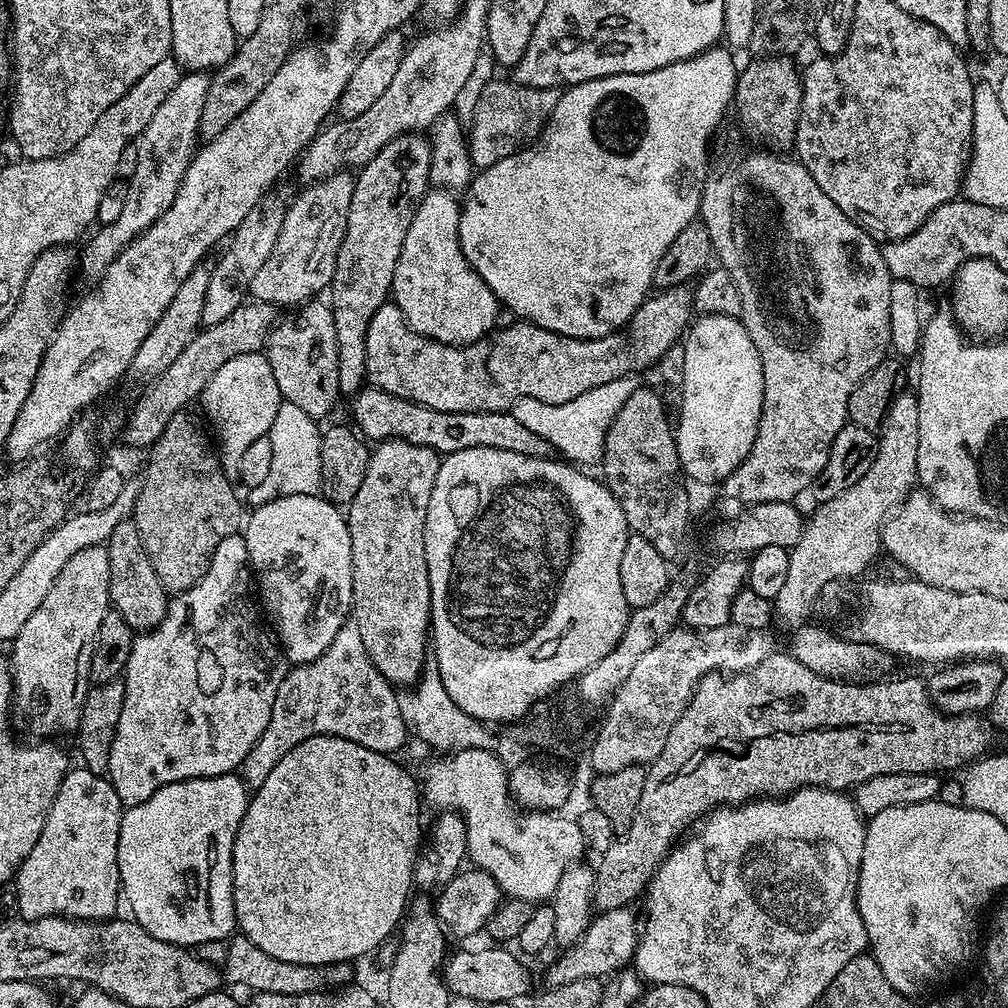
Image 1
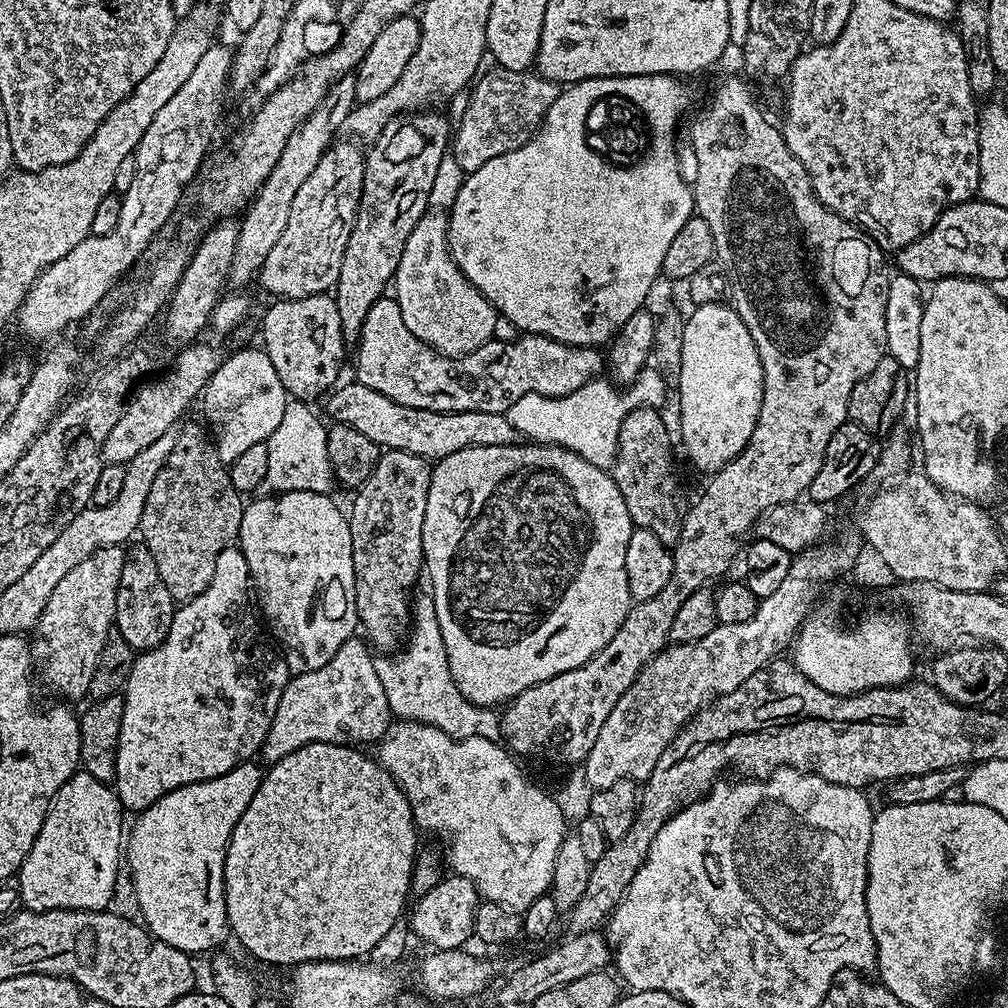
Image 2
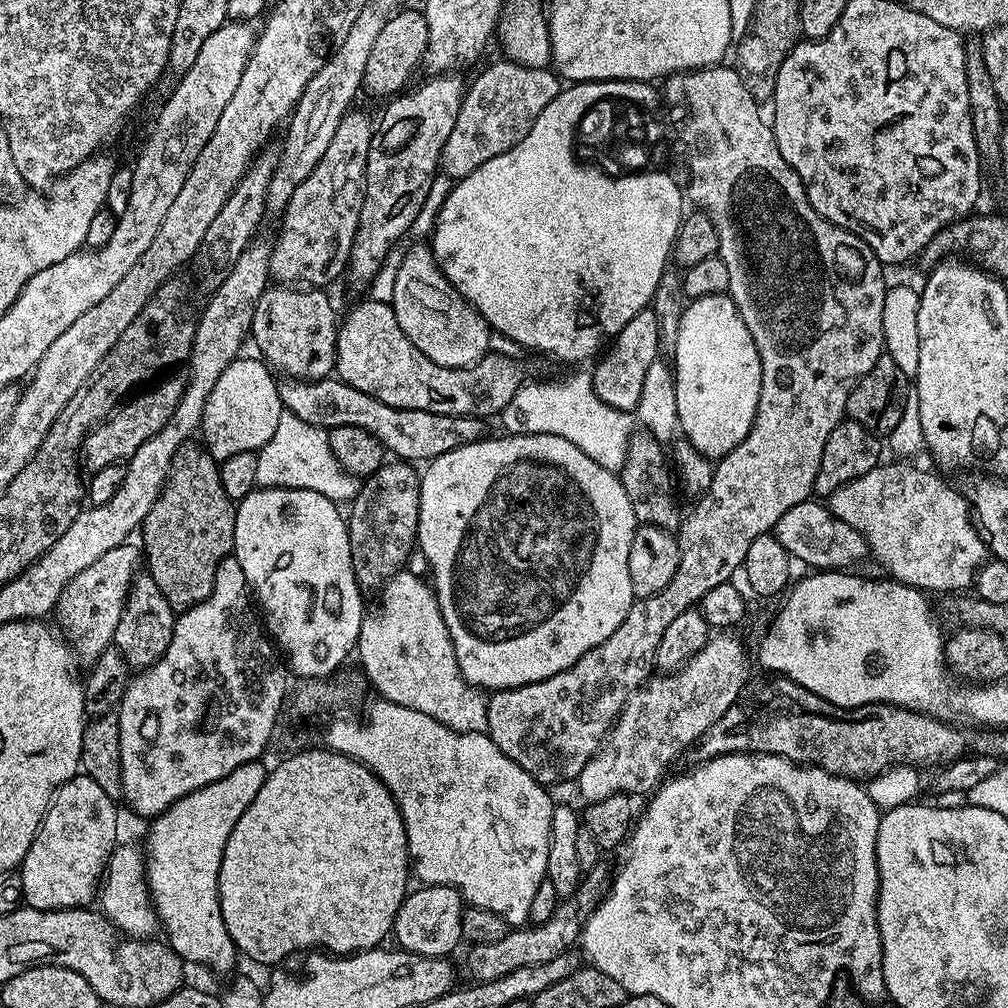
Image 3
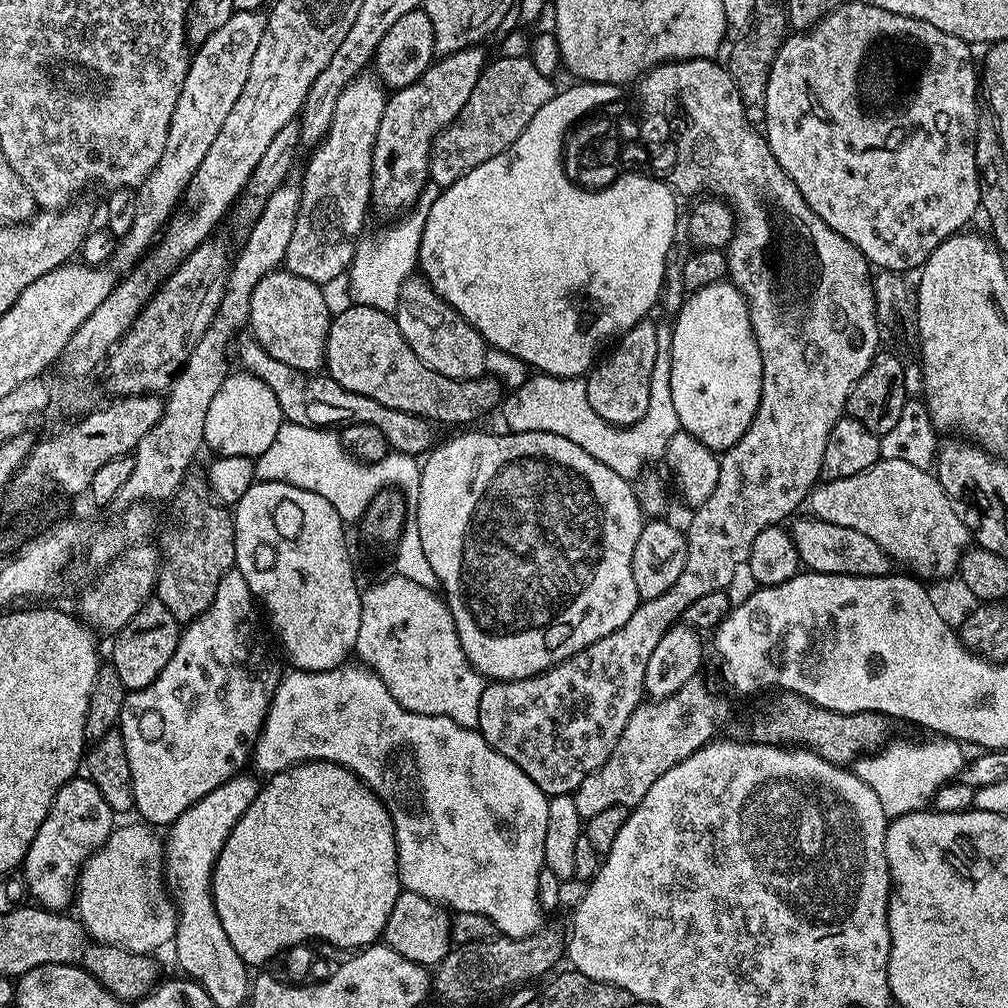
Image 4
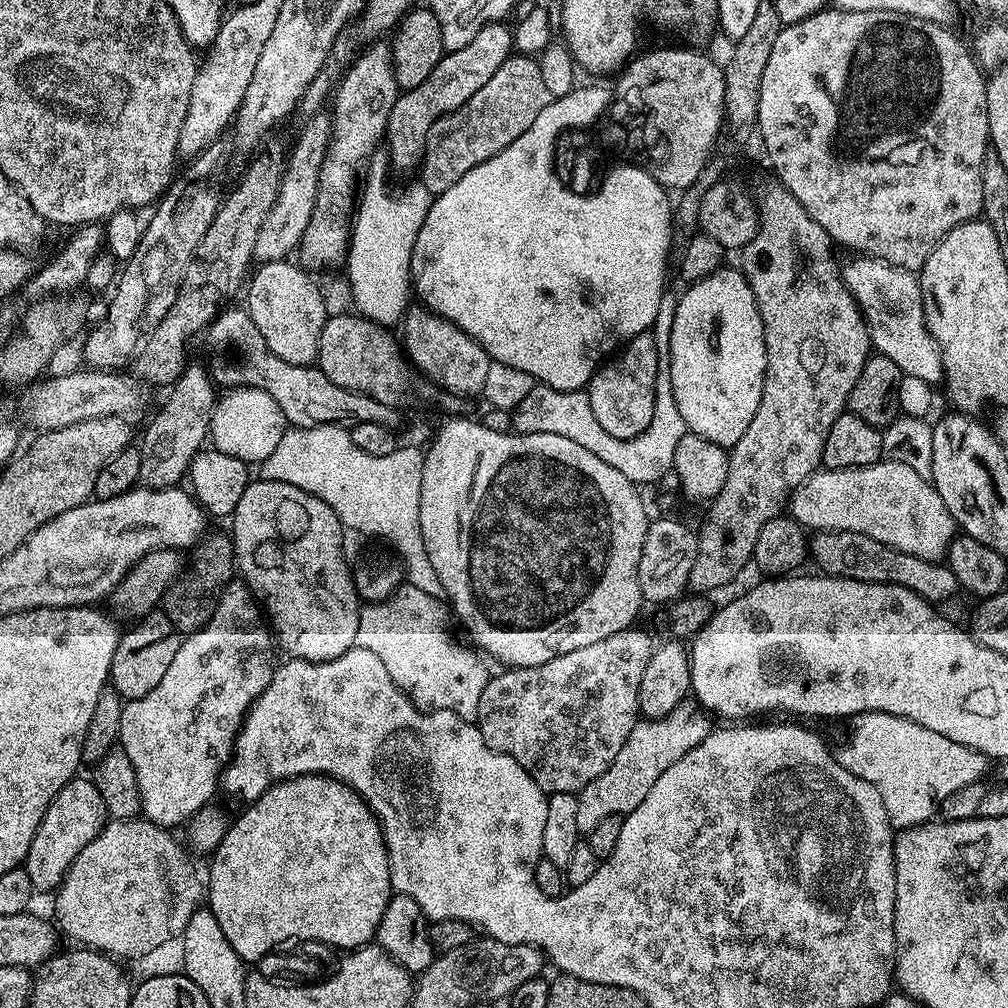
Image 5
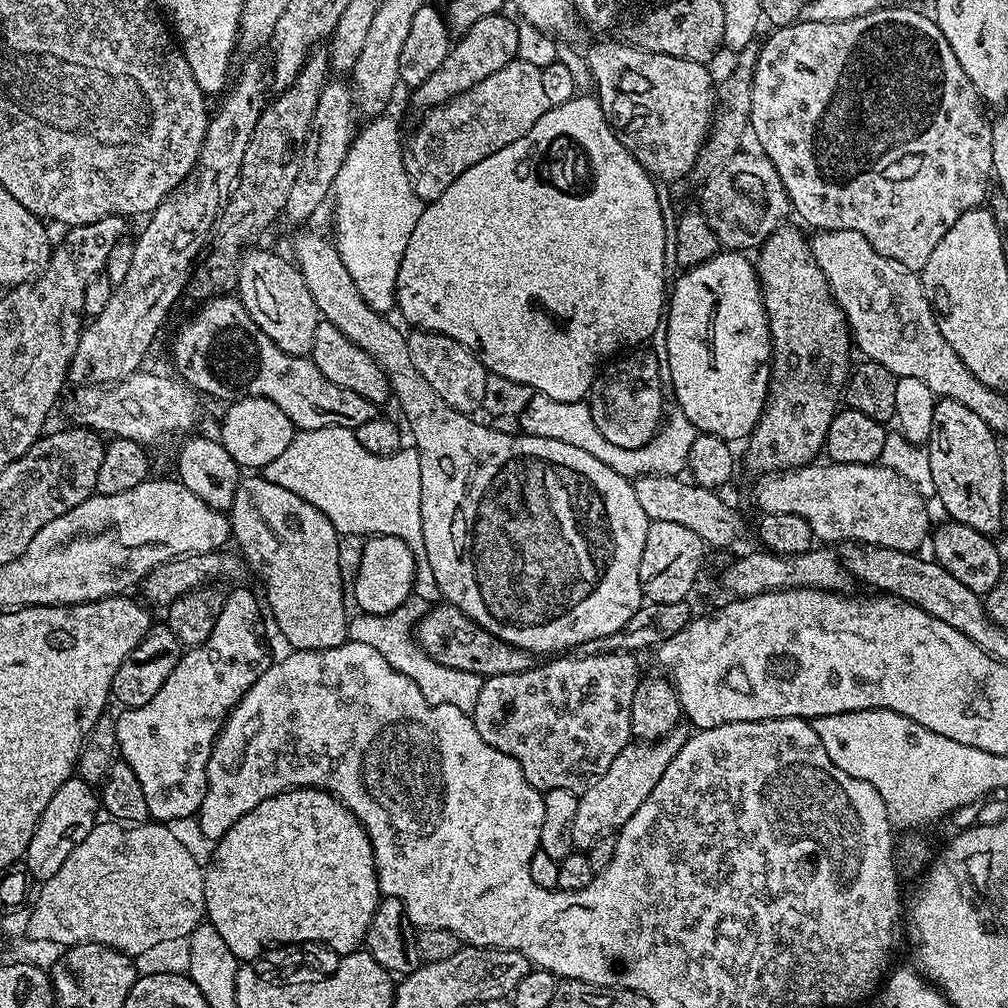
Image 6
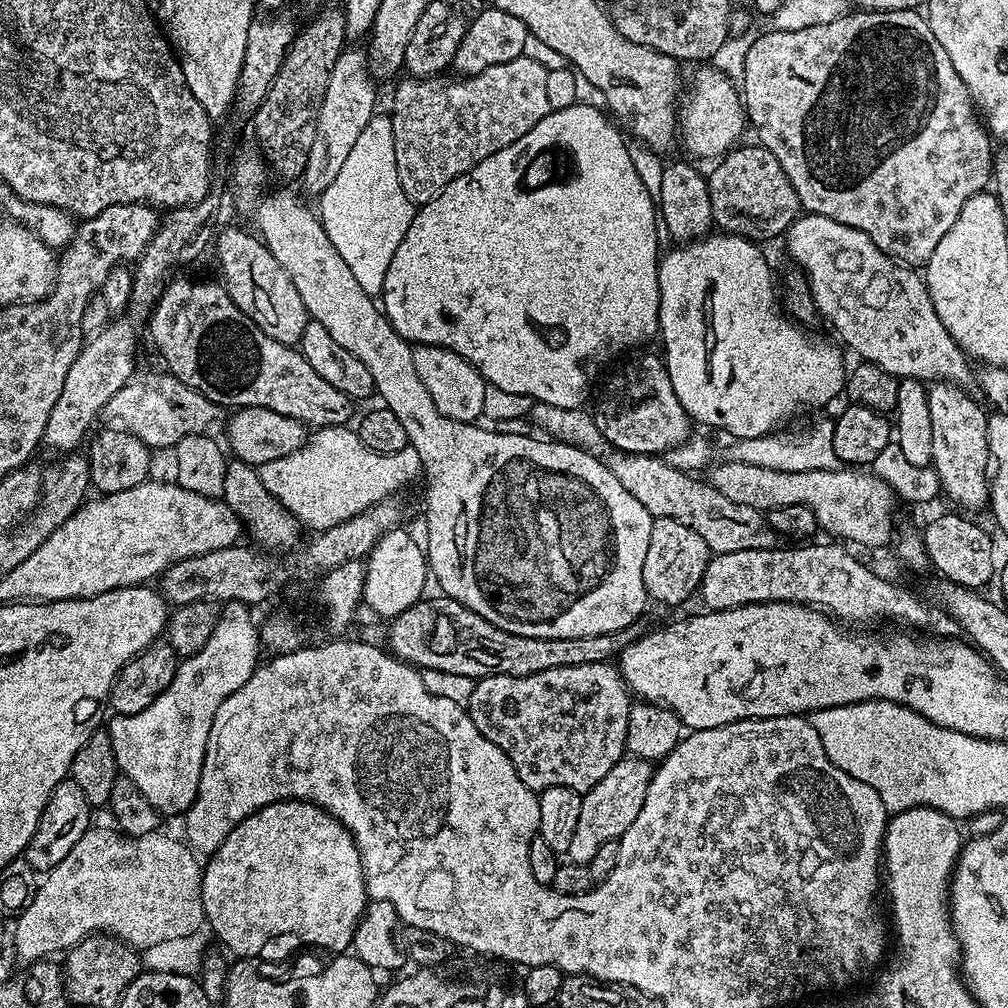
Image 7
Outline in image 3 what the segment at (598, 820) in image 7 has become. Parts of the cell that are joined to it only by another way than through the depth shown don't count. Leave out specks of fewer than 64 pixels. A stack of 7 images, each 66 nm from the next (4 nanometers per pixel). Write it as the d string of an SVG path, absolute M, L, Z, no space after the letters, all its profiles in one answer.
M732 634L713 635L706 642L706 646L698 650L698 654L694 654L687 662L680 665L678 671L649 679L626 702L620 717L612 725L612 731L608 733L608 739L592 755L590 762L586 762L582 774L578 777L583 803L590 805L594 802L602 802L602 798L610 798L619 792L651 793L665 779L664 771L675 762L676 756L683 757L687 747L697 743L700 736L706 734L730 710L732 704L740 700L749 683L747 680L748 656Z

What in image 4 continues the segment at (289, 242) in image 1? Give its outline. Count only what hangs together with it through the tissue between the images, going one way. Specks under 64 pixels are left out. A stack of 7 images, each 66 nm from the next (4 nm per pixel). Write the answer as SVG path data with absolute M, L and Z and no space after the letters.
M365 70L355 76L342 94L338 94L338 103L334 106L334 118L330 130L323 140L315 145L308 169L300 187L300 209L294 222L294 234L290 234L290 246L286 246L283 267L321 286L328 286L331 280L345 275L352 267L357 243L365 231L364 219L370 216L372 202L372 155L374 142L378 138L378 122L382 122L382 110L386 110L389 93L379 76Z

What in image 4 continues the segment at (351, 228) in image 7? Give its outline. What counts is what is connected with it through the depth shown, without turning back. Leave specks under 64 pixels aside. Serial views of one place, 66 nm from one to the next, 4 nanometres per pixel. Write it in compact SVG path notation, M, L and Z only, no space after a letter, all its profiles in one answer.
M416 203L403 216L385 223L388 224L385 228L361 235L352 259L352 267L346 273L348 292L352 295L351 303L395 313L398 298L402 294L402 286L418 268L422 230L426 230L425 214L423 205Z

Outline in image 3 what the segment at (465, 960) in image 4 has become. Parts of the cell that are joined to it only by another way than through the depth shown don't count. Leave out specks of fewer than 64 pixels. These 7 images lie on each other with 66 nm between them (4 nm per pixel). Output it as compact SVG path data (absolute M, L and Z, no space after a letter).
M597 866L587 869L586 875L581 879L575 892L570 896L563 897L556 905L554 914L545 924L535 926L520 926L509 932L498 942L489 944L473 944L468 952L468 972L471 979L476 982L502 978L510 974L512 970L518 970L524 966L538 966L542 962L550 962L550 958L558 958L569 951L568 948L577 943L580 939L580 930L590 914L604 900L610 883L610 872L604 866Z

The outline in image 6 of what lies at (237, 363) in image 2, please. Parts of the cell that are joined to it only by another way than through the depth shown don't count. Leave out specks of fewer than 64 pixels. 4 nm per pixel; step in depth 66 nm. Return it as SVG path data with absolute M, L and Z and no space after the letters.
M242 396L227 405L224 417L220 420L220 433L218 439L220 445L234 458L234 462L239 464L244 470L262 470L274 458L290 446L290 442L296 436L298 431L295 424L270 402L261 396Z

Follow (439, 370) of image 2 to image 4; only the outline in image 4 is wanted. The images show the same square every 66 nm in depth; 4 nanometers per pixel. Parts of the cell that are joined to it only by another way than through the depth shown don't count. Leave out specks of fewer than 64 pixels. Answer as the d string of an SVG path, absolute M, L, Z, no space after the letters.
M349 303L340 313L331 317L328 325L328 337L326 338L326 350L324 351L324 368L327 375L331 376L338 386L346 386L346 390L354 390L354 394L366 394L366 398L374 398L374 402L382 402L382 406L390 406L390 410L402 410L406 414L422 416L429 422L440 424L464 424L460 426L472 426L475 420L483 418L487 412L495 413L502 400L500 384L491 380L488 374L478 377L476 380L459 380L458 378L446 378L446 374L438 374L427 368L410 350L406 338L396 325L393 313L374 310L372 306Z

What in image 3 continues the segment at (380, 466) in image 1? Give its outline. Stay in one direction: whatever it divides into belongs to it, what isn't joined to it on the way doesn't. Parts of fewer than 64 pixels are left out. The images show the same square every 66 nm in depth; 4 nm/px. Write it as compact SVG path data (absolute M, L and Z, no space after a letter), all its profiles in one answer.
M386 462L375 474L359 485L355 500L351 501L352 513L347 513L350 554L356 580L361 589L379 589L389 578L401 571L417 547L418 510L420 509L420 476L408 462Z

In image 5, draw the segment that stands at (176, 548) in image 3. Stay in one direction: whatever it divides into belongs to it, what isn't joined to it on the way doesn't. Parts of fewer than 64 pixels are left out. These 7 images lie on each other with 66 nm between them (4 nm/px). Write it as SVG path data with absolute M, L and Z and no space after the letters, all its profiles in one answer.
M205 535L195 545L196 561L192 564L192 572L181 571L176 581L168 587L168 593L164 595L162 610L174 622L174 626L181 634L197 632L214 614L214 610L220 601L220 595L224 588L234 580L234 553L232 551L232 537Z

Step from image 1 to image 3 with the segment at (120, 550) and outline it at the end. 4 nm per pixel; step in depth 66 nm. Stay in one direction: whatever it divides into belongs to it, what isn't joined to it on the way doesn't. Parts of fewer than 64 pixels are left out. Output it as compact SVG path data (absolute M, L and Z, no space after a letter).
M147 574L137 575L128 587L128 597L122 610L122 618L118 622L118 630L114 630L114 647L126 658L129 669L143 670L150 667L162 654L166 654L166 646L170 646L170 638L174 634L177 613L166 602L166 594L158 590L158 582Z

